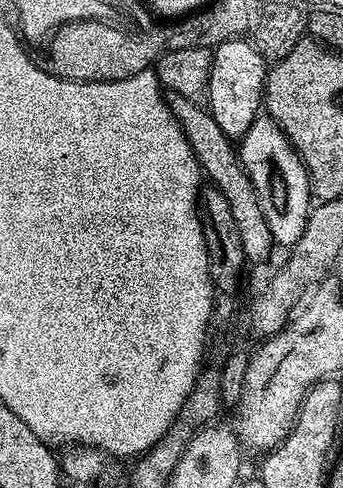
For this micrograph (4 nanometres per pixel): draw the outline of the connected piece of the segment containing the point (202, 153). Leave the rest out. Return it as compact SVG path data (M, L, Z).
M167 90L165 94L167 106L171 114L181 124L185 136L195 153L195 159L199 162L200 171L207 174L210 181L229 200L229 208L233 212L233 220L237 220L237 232L241 235L241 248L245 248L245 256L248 263L263 262L271 254L271 249L276 245L273 240L273 232L269 232L269 224L265 224L265 212L261 212L261 204L257 192L253 188L253 180L243 167L243 161L239 159L236 143L225 132L221 132L217 120L213 120L210 110L206 105L193 99L186 99L173 90Z

